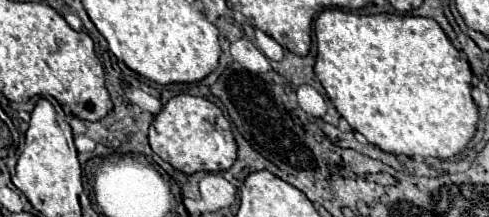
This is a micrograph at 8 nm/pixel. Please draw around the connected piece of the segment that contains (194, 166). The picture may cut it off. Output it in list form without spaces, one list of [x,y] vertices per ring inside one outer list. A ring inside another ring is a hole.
[[[189,94],[173,96],[153,118],[149,126],[149,144],[157,156],[185,174],[223,172],[229,170],[237,158],[237,144],[231,124],[223,112],[213,102]]]

